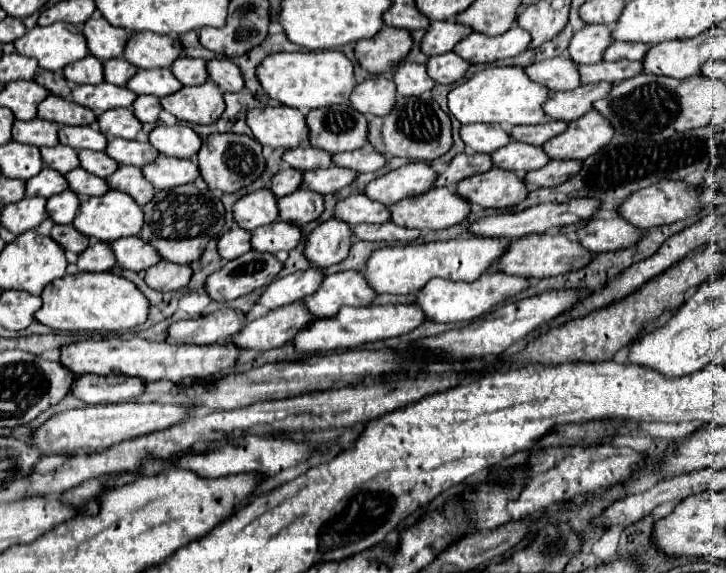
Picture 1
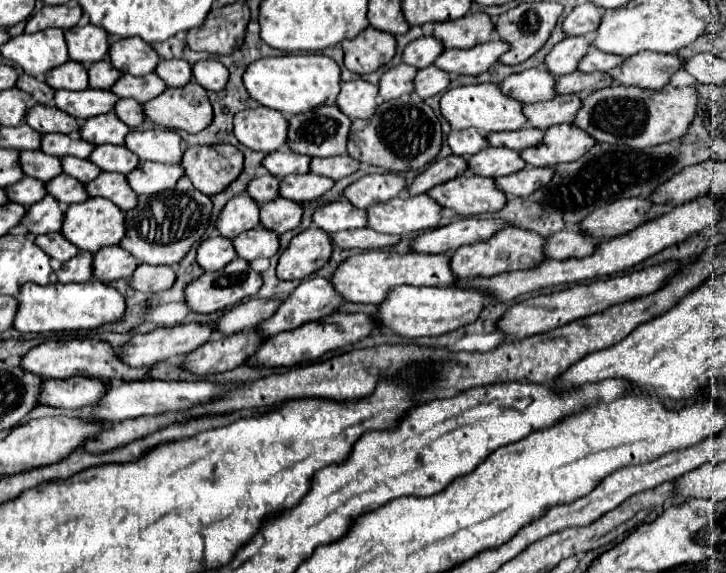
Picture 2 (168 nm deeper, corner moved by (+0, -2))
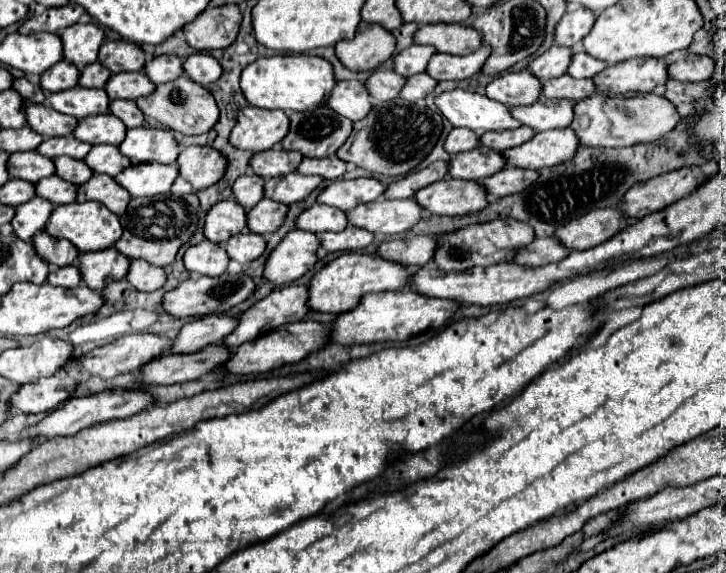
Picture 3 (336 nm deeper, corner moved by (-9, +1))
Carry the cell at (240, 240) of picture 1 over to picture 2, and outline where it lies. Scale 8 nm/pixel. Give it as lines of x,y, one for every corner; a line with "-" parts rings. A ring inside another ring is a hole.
209,236
205,238
197,248
197,264
205,272
217,272
219,268
225,268
235,258
235,250
231,240
223,236

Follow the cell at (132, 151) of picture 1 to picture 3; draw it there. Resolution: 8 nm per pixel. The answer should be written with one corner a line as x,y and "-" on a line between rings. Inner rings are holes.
96,145
92,147
92,151
86,155
86,165
96,171
96,173
106,173
116,177
118,173
122,173
126,167
132,165
132,161
128,157
124,157
120,153
120,147
116,145
-
118,167
118,169
116,169
-
122,167
122,169
120,169

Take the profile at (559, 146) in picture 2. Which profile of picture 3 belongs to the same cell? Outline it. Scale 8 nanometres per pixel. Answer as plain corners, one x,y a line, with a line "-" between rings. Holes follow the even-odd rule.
564,127
536,133
532,141
504,151
504,157
508,159
508,165
514,167
544,169
572,159
578,147
580,139
576,137
576,133
572,133
570,127

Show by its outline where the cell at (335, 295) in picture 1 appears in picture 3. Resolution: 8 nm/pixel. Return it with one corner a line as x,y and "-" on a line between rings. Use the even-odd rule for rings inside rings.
290,285
284,289
274,289
268,297
264,297
262,301
254,303
250,309
246,309
240,315
240,325
234,329
234,333
228,335
228,339
224,339
226,345
232,345
234,349
240,347
246,341
254,341
260,335
264,335
264,331
272,331
278,329
284,323
292,323
292,321
300,321
304,319
304,315
310,313
310,305
308,305
308,285

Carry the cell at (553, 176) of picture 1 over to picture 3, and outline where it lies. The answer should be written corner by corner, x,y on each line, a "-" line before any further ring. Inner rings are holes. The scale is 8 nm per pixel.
506,167
500,173
484,179
484,187
490,195
506,197
524,191
528,185
532,185
540,177
538,171
532,169
520,169
520,167

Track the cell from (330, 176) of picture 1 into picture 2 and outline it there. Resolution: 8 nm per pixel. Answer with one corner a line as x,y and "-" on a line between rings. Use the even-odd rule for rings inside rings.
293,174
279,180
279,196
293,202
309,202
327,192
333,182
327,176
317,174

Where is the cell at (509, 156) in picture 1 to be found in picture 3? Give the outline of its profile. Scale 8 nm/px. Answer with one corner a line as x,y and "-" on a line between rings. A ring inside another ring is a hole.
478,145
472,151
454,155
450,161
450,177
458,179
472,179
482,181
506,167
506,157
502,153
496,153
494,149
488,149
484,145

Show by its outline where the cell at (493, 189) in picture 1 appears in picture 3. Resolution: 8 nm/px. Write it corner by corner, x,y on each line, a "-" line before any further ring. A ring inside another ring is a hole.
452,177
420,189
414,199
436,215
468,215
488,207
484,185

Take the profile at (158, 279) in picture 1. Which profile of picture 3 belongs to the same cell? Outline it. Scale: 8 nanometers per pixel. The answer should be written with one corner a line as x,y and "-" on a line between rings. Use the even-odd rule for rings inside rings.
132,261
126,279
138,291
156,291
166,283
166,271
148,261

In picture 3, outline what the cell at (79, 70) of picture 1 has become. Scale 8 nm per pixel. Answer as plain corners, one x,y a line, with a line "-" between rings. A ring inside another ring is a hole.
58,61
56,65
52,65
52,69
44,71
40,85
48,93
56,93
76,87
78,79
80,79
80,69
76,65
72,65
70,61

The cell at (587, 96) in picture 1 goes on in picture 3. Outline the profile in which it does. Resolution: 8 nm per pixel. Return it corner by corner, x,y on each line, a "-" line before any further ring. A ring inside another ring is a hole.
540,99
526,107
512,107
512,115
522,121
522,125
532,127
534,131
548,131
548,129
562,129
572,123
574,103
568,99
548,101

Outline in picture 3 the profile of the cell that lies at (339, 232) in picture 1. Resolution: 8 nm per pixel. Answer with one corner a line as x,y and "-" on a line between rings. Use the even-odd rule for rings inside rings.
302,229
290,231
270,253
264,267
264,277
272,285
288,285
300,279
304,273
314,269
318,261
318,247
320,239
314,233

